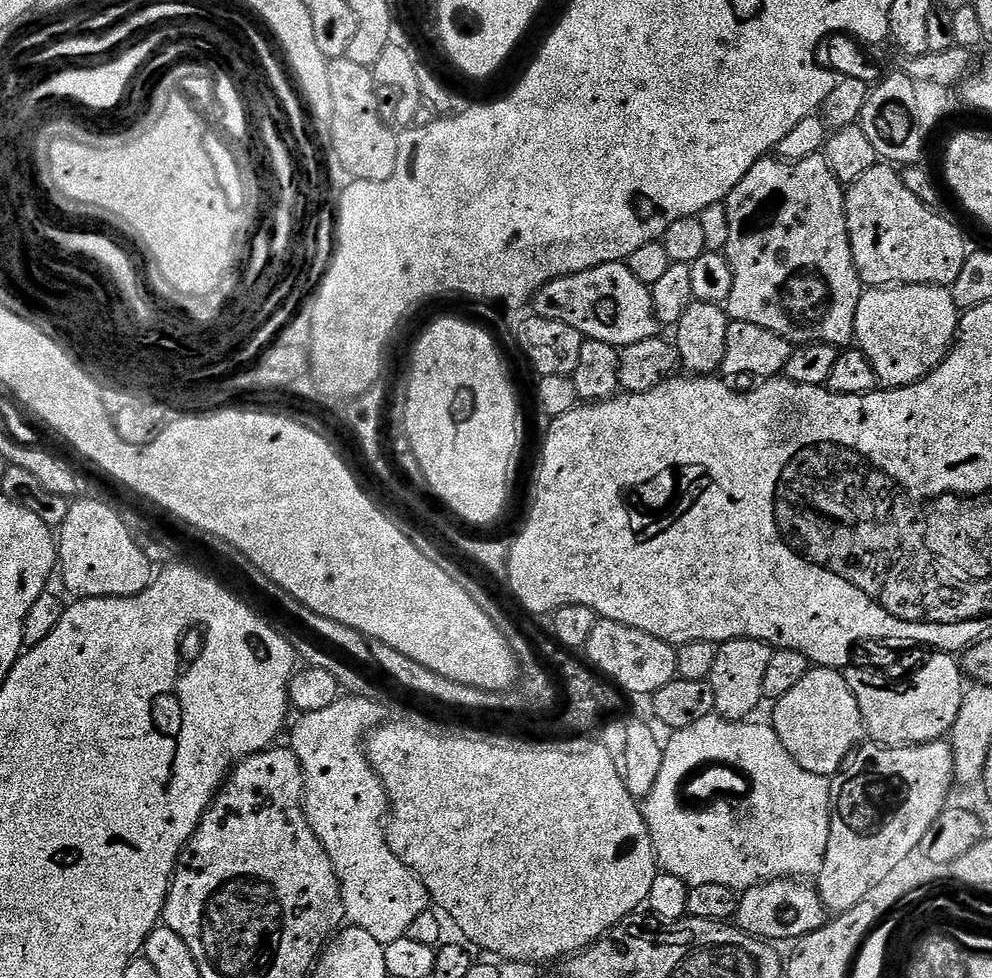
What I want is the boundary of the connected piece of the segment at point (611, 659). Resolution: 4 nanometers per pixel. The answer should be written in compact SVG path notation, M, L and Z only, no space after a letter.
M597 619L588 639L586 655L587 663L597 673L607 677L617 689L625 693L633 692L636 696L651 697L653 692L662 690L662 686L677 679L676 648L673 645L662 642L650 634L642 634L642 630L622 626L618 622Z

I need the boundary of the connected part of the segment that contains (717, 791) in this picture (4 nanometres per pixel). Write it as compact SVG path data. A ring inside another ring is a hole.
M715 714L701 718L694 722L694 726L675 729L668 742L663 745L664 761L658 773L658 780L647 797L642 800L644 821L648 823L648 833L652 835L652 845L656 847L656 859L659 867L665 872L674 874L674 878L682 878L691 887L705 886L714 883L719 886L730 887L735 890L747 890L765 880L783 880L785 878L815 878L822 870L822 862L826 858L826 846L830 842L832 833L832 781L829 777L810 774L810 770L802 770L794 758L790 758L790 750L782 746L782 738L772 729L771 723L752 724L739 720L725 720L723 716ZM684 760L704 760L706 762L706 776L694 780L698 784L680 780L682 774L690 774L684 768Z

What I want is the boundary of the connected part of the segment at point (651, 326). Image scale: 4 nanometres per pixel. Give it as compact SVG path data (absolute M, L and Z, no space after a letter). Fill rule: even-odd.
M624 262L559 276L536 292L530 308L537 316L566 322L566 326L574 326L585 338L606 342L617 350L634 346L634 342L646 342L646 338L654 338L662 328L652 309L651 287L638 282Z

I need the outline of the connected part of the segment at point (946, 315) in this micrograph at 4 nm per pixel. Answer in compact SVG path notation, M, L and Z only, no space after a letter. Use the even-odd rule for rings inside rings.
M893 284L886 288L869 287L861 291L854 318L855 347L874 366L877 381L885 389L910 386L926 378L948 357L960 329L961 309L956 307L951 287L942 284Z

